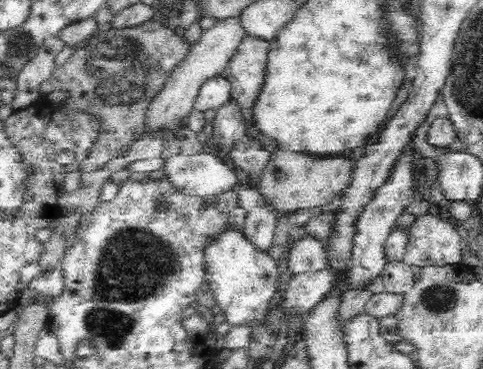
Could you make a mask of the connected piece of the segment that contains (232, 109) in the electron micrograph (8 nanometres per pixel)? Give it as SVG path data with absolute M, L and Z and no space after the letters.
M226 102L224 106L216 110L210 138L224 152L229 152L234 143L246 134L246 119L242 115L241 107L236 102Z

